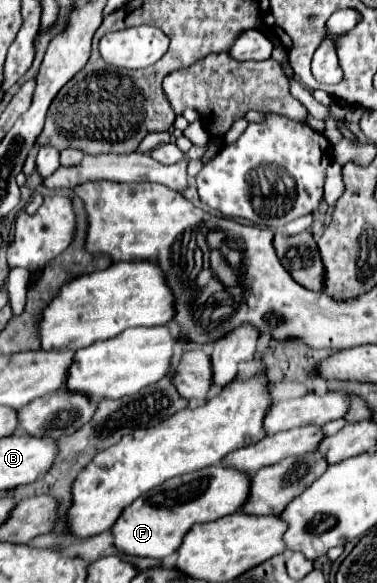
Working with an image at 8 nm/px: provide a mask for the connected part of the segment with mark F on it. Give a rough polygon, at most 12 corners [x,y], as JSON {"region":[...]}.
{"region":[[251,475],[173,477],[111,527],[125,555],[163,559],[185,533],[239,511]]}

